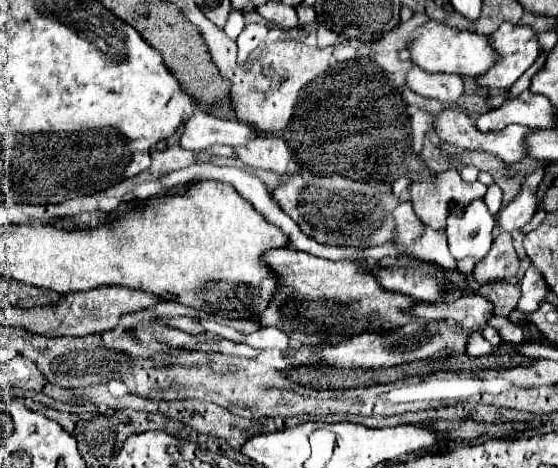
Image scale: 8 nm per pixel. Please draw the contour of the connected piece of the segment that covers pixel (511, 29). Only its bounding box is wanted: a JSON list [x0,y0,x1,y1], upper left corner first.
[476,22,540,88]

